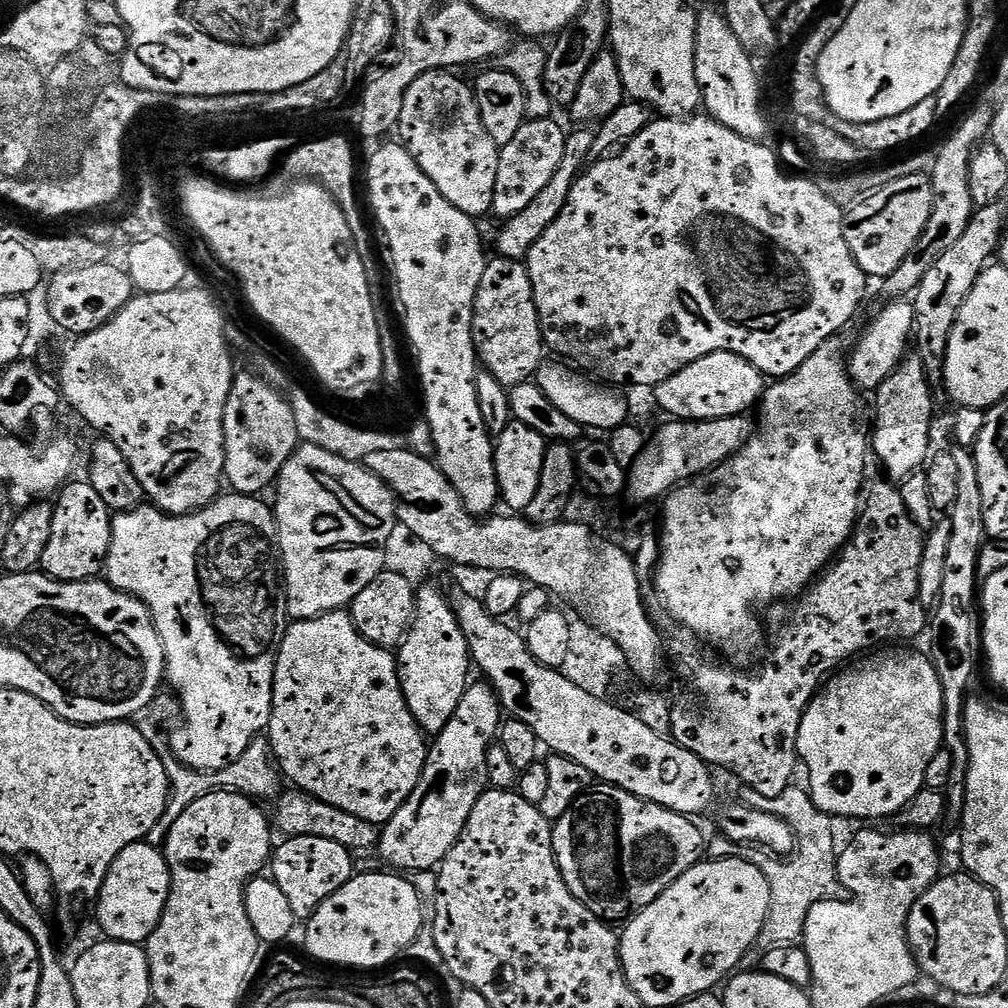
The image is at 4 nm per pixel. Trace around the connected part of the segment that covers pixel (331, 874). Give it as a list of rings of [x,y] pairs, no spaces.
[[[290,836],[281,841],[275,845],[272,854],[270,876],[286,894],[297,921],[307,922],[330,894],[342,890],[342,886],[352,880],[354,853],[346,846],[338,846],[338,842],[330,842],[330,838]]]

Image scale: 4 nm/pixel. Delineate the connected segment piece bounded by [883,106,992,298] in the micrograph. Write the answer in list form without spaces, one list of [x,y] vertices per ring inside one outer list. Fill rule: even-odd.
[[[988,106],[976,108],[953,130],[952,137],[937,150],[936,161],[933,164],[931,161],[930,164],[933,199],[930,222],[926,222],[926,230],[922,230],[914,250],[910,250],[910,254],[906,254],[898,270],[894,270],[883,281],[889,297],[900,298],[915,290],[922,282],[922,278],[926,278],[926,270],[930,270],[930,266],[934,266],[936,259],[946,250],[950,250],[950,246],[954,246],[958,238],[962,238],[962,230],[966,230],[974,211],[974,203],[969,190],[968,167],[978,145],[988,136],[991,125],[992,108]]]

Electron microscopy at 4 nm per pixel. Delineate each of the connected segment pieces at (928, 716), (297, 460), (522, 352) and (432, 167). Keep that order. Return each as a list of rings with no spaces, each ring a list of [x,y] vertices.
[[[880,650],[875,654],[869,655],[869,660],[861,659],[861,664],[853,663],[843,670],[837,671],[817,692],[816,696],[808,704],[807,710],[802,718],[802,726],[798,730],[798,742],[796,743],[797,757],[808,767],[808,784],[812,800],[816,804],[816,809],[825,812],[826,815],[846,816],[861,822],[867,820],[880,820],[883,816],[895,817],[902,809],[910,803],[913,798],[924,787],[924,775],[926,766],[930,766],[930,758],[942,750],[944,743],[943,720],[944,704],[942,684],[938,680],[935,666],[927,655],[920,652],[888,652],[892,650]]]
[[[301,443],[284,464],[284,469],[274,481],[274,493],[276,492],[276,504],[274,503],[274,521],[276,524],[276,540],[278,541],[278,556],[282,561],[282,587],[286,593],[288,602],[288,615],[293,621],[309,620],[315,616],[321,616],[327,612],[339,612],[347,609],[352,600],[374,578],[385,571],[384,547],[388,544],[388,539],[392,536],[392,524],[394,528],[394,517],[396,515],[396,502],[392,498],[392,491],[384,485],[378,477],[369,472],[367,468],[354,461],[347,461],[346,458],[339,457],[338,454],[328,453],[318,446]]]
[[[495,259],[485,263],[482,282],[478,282],[478,294],[472,307],[472,337],[482,368],[489,371],[504,388],[509,389],[518,384],[527,384],[535,377],[546,359],[546,345],[544,335],[540,333],[540,319],[527,267],[519,260]]]
[[[452,70],[427,72],[417,78],[406,90],[402,102],[402,114],[398,125],[399,139],[406,151],[418,162],[418,166],[438,186],[442,198],[450,202],[462,214],[473,218],[488,216],[494,202],[494,181],[498,178],[498,158],[500,157],[501,145],[486,134],[486,126],[482,126],[482,114],[478,114],[478,102],[471,83],[456,77],[457,73]]]

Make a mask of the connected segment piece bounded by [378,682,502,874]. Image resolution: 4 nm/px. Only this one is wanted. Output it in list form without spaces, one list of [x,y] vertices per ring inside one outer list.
[[[487,682],[469,683],[468,689],[462,694],[462,702],[458,702],[458,710],[446,722],[441,732],[435,733],[428,749],[428,757],[424,763],[422,774],[418,778],[418,786],[406,798],[406,802],[383,825],[380,834],[378,853],[385,860],[389,869],[400,874],[426,872],[435,869],[446,858],[446,854],[458,842],[466,822],[470,818],[470,810],[474,810],[474,802],[489,787],[488,782],[488,752],[497,743],[502,723],[502,709],[496,691]]]

